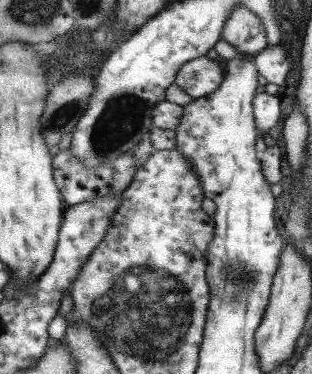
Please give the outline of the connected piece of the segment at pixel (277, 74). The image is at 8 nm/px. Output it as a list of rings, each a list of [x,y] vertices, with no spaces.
[[[281,42],[274,46],[268,45],[254,57],[258,73],[266,79],[267,83],[274,83],[283,88],[286,77],[290,73],[288,45]]]

